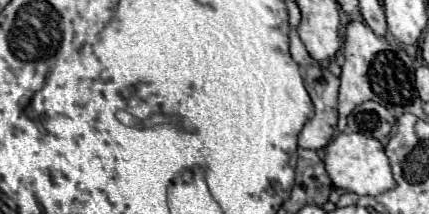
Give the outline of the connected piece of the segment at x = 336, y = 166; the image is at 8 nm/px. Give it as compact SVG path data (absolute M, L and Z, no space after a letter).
M337 133L333 141L325 147L323 157L325 169L333 181L333 187L341 187L353 191L357 195L379 195L387 189L395 187L389 159L385 155L383 145L377 139L371 139L361 133Z

